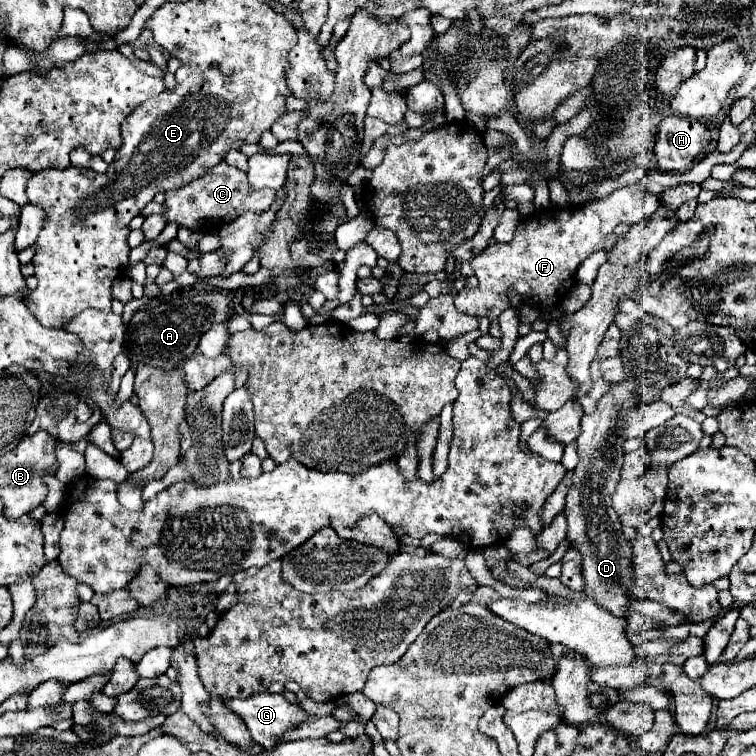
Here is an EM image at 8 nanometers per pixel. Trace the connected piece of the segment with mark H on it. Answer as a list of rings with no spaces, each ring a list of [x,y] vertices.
[[[670,115],[660,123],[654,157],[664,173],[688,169],[710,145],[710,129],[686,117]]]

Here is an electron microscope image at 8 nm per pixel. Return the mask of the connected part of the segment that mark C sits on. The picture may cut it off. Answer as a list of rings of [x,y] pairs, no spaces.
[[[222,161],[212,169],[212,173],[204,175],[202,179],[196,179],[194,183],[190,183],[182,189],[168,191],[166,201],[164,201],[164,205],[166,205],[164,219],[166,219],[166,223],[174,221],[174,223],[178,223],[178,227],[186,227],[190,231],[210,233],[210,231],[218,231],[224,223],[230,223],[248,211],[252,211],[252,213],[268,211],[275,199],[276,191],[272,189],[254,191],[248,185],[244,171],[238,171],[236,167],[230,167]]]

